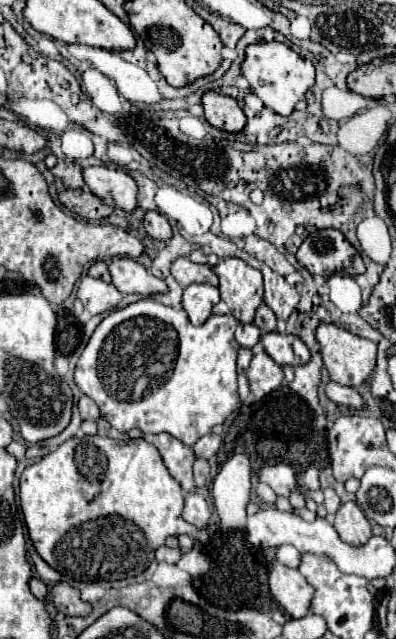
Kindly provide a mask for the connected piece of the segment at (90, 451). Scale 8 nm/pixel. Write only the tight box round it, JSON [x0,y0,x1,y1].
[20,435,210,581]

